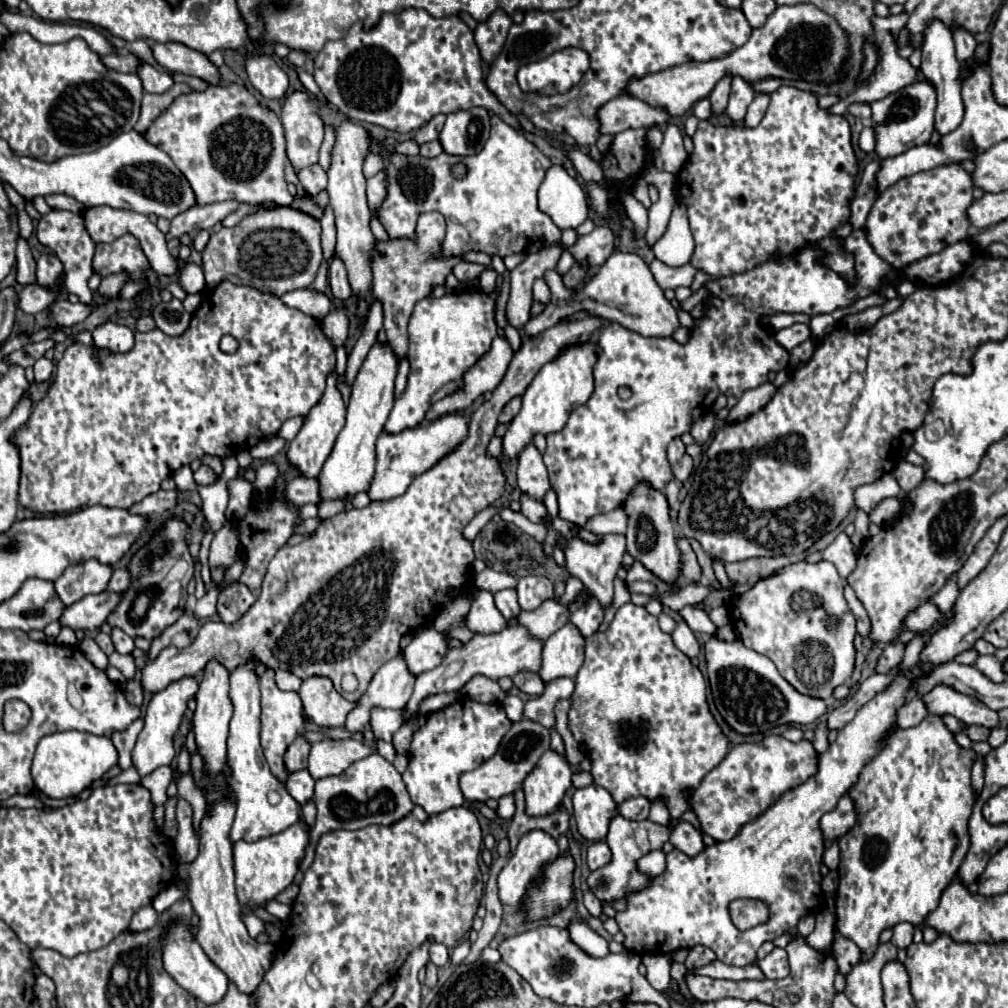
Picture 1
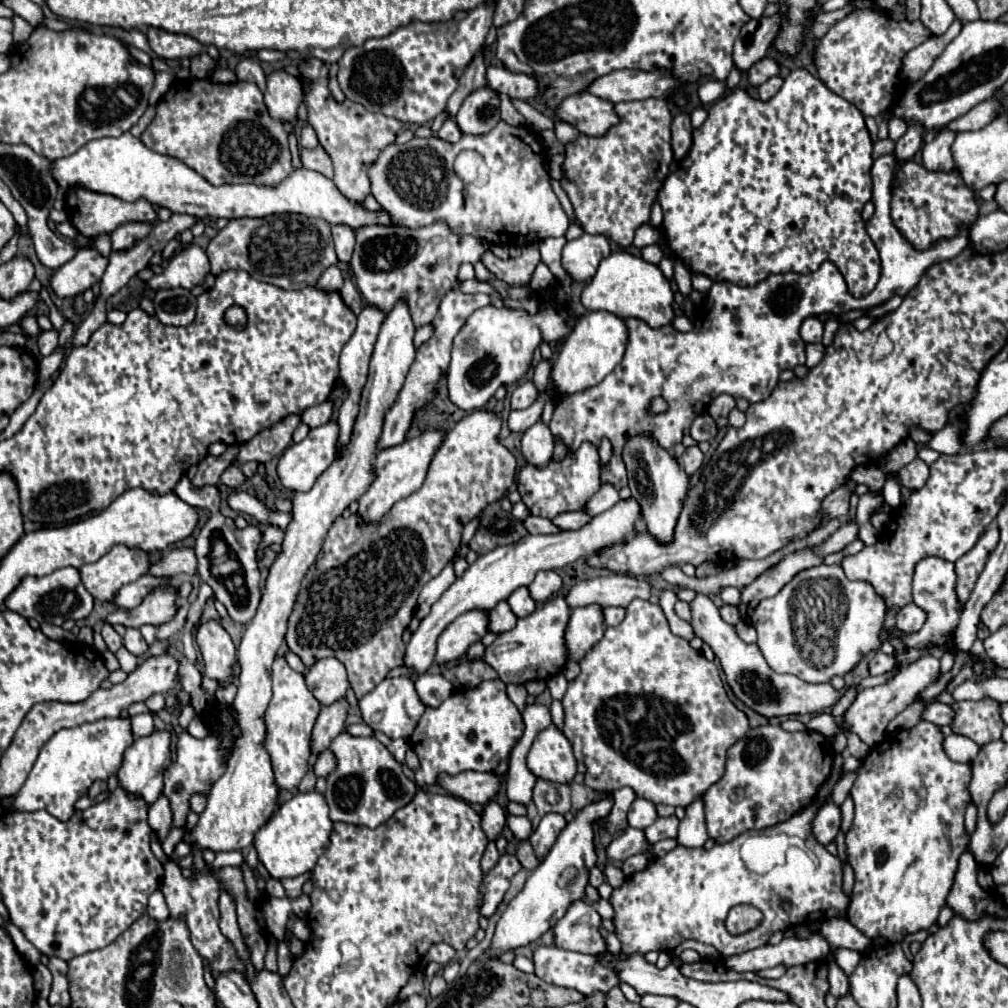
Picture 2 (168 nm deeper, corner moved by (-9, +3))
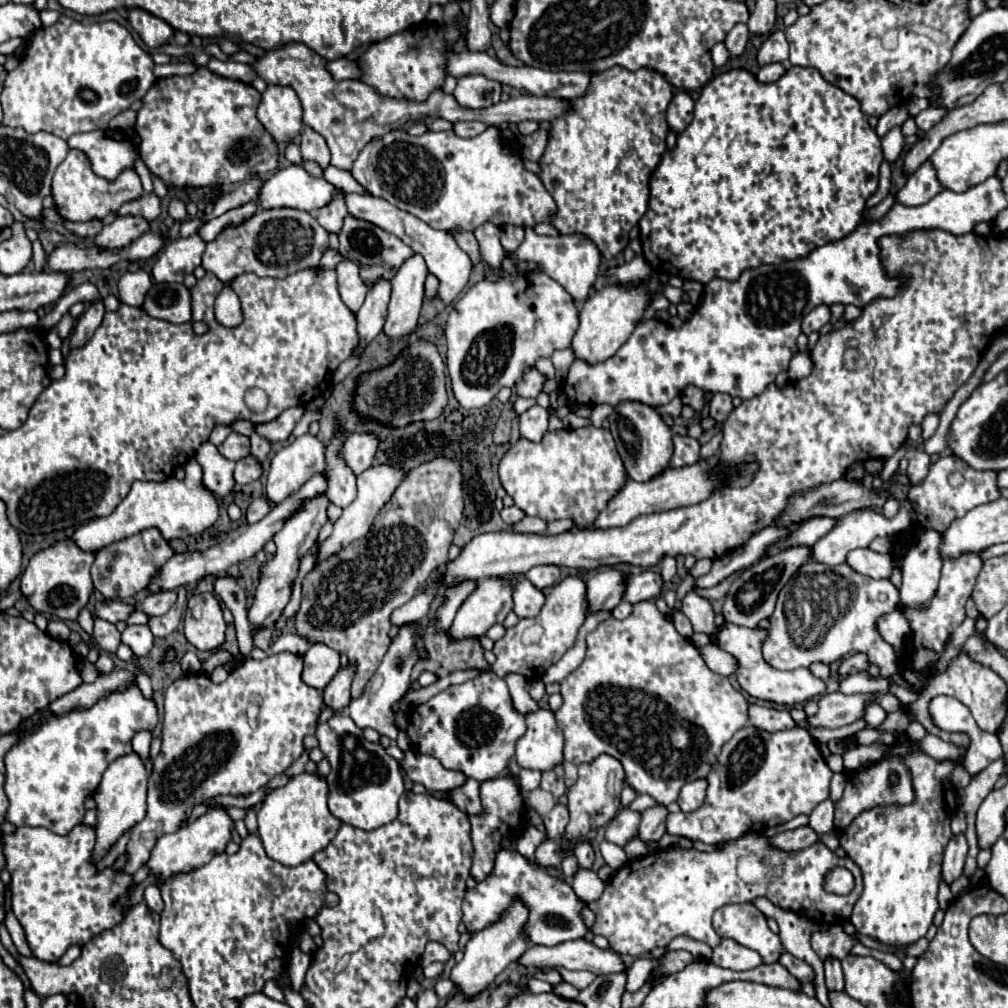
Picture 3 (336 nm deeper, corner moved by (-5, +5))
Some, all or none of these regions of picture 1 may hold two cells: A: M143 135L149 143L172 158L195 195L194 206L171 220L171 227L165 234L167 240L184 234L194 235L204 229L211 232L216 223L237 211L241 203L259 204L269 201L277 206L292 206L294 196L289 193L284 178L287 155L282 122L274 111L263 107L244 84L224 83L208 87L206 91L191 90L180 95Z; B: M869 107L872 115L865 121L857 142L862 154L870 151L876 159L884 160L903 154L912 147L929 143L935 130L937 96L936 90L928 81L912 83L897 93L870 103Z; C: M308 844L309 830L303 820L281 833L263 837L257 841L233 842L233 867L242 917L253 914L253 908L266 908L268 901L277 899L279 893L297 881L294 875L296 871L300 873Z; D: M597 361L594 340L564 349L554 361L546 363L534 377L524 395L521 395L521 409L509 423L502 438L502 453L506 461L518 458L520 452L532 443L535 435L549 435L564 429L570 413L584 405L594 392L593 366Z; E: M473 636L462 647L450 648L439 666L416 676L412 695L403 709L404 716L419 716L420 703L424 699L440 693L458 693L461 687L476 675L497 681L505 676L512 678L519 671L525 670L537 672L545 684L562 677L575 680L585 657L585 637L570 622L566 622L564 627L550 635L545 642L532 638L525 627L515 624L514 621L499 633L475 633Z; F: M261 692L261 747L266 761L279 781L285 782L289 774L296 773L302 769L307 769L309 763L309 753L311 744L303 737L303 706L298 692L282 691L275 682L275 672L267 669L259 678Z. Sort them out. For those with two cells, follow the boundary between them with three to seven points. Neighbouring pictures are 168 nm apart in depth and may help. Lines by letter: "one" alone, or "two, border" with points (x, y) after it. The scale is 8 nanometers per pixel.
A: two, border (240, 203), (234, 199), (226, 199), (203, 205), (195, 204)
B: two, border (865, 125), (868, 125), (873, 130), (873, 153)
C: one
D: one
E: two, border (543, 642), (540, 654), (541, 662), (537, 671)
F: two, border (302, 734), (300, 733), (283, 753), (283, 767), (288, 774)

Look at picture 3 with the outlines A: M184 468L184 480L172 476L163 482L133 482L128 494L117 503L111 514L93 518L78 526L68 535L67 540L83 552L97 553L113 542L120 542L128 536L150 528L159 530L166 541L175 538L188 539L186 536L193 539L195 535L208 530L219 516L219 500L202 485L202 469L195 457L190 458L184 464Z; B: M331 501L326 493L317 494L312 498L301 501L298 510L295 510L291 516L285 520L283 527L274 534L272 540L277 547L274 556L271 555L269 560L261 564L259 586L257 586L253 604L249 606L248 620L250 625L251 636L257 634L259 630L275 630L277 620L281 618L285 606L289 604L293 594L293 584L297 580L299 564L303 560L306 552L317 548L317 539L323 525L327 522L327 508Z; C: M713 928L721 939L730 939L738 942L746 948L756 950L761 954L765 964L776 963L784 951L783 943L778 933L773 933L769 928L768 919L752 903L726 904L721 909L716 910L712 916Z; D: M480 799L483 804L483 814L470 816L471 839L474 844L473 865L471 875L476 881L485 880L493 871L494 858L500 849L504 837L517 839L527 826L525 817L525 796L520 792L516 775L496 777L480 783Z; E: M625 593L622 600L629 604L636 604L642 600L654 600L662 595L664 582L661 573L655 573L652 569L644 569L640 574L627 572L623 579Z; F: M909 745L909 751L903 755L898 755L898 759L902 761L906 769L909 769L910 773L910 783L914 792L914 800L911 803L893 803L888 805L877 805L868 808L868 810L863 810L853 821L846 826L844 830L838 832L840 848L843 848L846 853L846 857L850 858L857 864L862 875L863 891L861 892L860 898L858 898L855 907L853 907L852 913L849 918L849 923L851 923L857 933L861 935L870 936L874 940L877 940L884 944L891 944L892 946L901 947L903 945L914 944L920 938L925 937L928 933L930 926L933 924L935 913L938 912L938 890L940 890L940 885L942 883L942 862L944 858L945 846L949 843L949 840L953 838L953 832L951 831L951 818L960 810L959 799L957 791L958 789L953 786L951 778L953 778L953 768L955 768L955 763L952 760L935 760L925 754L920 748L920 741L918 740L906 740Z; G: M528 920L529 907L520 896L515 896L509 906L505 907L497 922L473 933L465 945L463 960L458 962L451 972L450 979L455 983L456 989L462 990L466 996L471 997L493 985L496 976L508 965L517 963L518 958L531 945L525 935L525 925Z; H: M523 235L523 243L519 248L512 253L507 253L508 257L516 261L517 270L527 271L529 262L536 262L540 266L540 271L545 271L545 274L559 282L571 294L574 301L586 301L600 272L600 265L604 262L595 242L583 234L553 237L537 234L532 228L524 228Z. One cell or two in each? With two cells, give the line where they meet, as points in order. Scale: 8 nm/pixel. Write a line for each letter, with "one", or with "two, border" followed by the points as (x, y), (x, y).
A: one
B: one
C: one
D: one
E: one
F: one
G: one
H: one

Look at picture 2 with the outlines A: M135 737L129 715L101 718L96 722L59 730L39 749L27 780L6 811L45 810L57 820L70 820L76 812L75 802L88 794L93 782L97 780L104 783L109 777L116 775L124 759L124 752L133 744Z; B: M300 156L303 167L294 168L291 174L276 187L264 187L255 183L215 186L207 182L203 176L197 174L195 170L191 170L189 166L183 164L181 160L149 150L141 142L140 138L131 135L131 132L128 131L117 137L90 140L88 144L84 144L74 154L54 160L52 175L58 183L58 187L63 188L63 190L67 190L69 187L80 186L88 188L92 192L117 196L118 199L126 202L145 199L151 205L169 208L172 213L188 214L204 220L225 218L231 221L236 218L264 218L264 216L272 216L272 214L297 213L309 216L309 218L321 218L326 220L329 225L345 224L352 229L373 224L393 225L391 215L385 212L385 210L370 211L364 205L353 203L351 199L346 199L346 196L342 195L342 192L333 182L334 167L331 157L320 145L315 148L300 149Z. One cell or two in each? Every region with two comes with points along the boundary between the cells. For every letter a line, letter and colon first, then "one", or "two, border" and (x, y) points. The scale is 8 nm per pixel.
A: one
B: two, border (303, 167), (318, 171), (332, 179)

